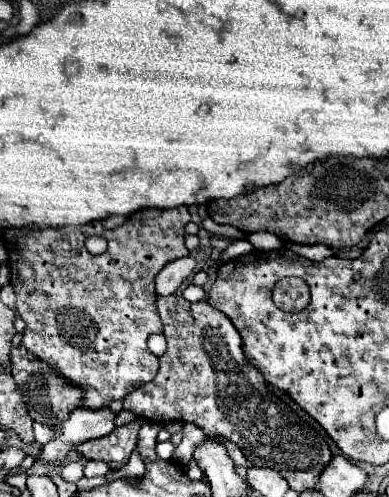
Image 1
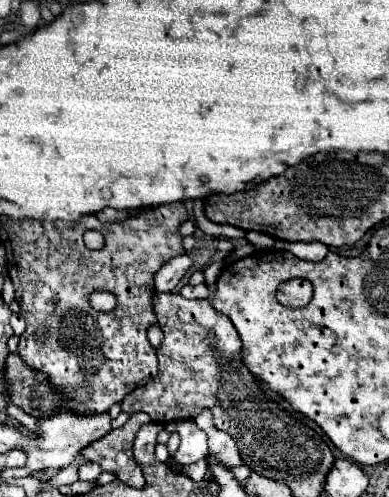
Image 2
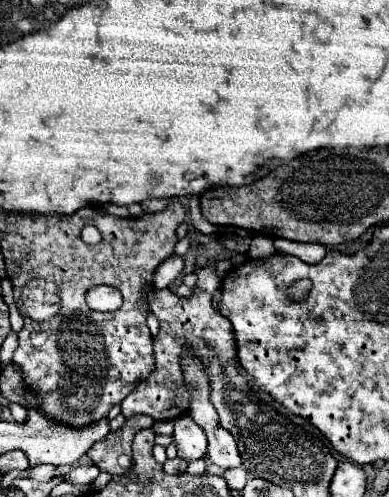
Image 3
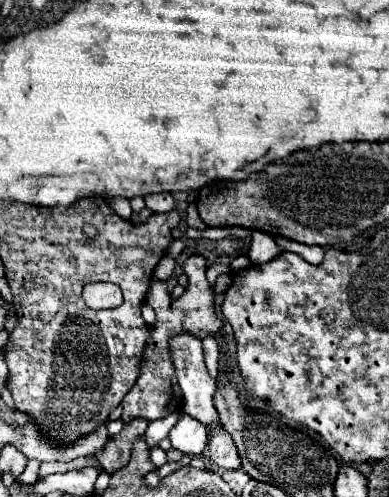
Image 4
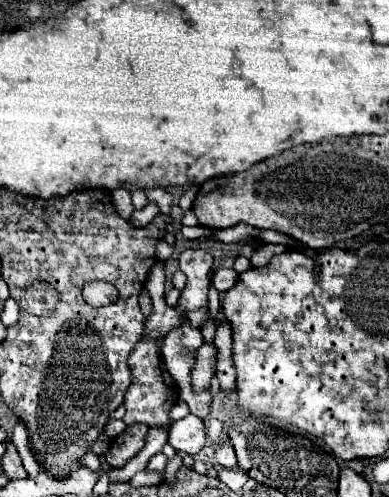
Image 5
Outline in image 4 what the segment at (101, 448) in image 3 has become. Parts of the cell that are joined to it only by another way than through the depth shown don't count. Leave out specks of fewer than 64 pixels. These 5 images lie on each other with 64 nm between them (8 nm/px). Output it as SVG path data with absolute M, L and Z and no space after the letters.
M140 418L124 424L122 432L112 436L106 442L104 450L100 454L96 454L98 462L102 464L102 468L108 474L114 474L116 470L120 470L128 464L130 456L132 456L132 446L140 436L144 436L146 428L148 428L148 420L140 420Z

